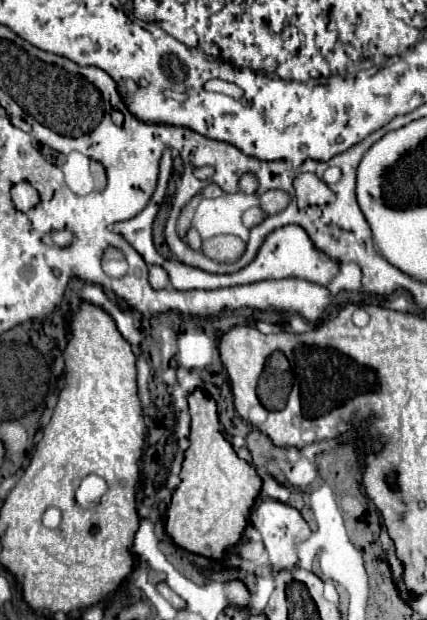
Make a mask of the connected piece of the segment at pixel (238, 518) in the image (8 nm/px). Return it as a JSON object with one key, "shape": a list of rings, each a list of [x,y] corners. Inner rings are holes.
{"shape":[[[199,389],[189,395],[191,447],[185,451],[181,485],[167,509],[167,533],[177,545],[209,559],[223,559],[243,537],[249,511],[261,497],[263,479],[247,461],[239,459],[231,443],[219,433],[215,401]]]}

